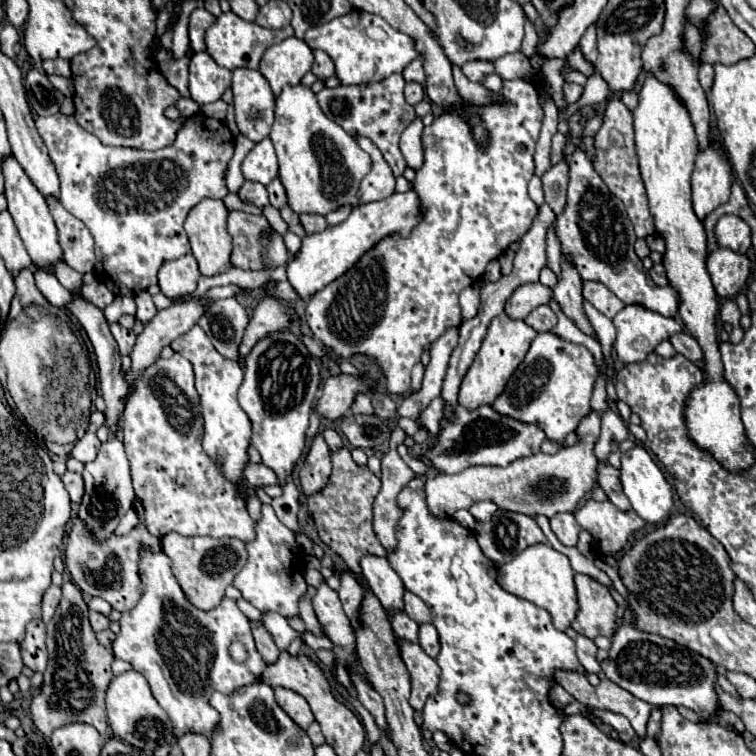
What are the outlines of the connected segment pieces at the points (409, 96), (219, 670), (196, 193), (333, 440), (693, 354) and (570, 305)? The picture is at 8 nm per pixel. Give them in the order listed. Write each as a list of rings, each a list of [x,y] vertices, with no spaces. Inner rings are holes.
[[[410,81],[410,83],[406,83],[406,87],[404,87],[404,97],[406,97],[406,101],[408,101],[410,105],[416,105],[416,103],[420,103],[420,101],[424,99],[424,87],[422,87],[420,83]]]
[[[140,547],[140,579],[144,585],[134,609],[122,613],[120,633],[114,639],[114,655],[128,661],[142,673],[160,707],[168,713],[176,737],[186,731],[212,735],[218,725],[218,713],[208,705],[214,691],[226,695],[260,679],[266,663],[260,657],[246,615],[228,597],[216,609],[196,609],[172,577],[170,557],[164,551]],[[242,641],[250,653],[248,661],[238,665],[228,655],[228,645]]]
[[[64,113],[36,117],[36,129],[46,143],[50,159],[56,165],[60,177],[60,203],[92,233],[96,243],[94,273],[114,295],[136,297],[140,291],[156,285],[156,273],[164,261],[178,259],[190,253],[190,241],[182,227],[188,211],[204,197],[224,199],[228,195],[224,173],[226,163],[232,159],[234,153],[234,137],[218,119],[192,117],[184,127],[180,127],[176,141],[158,151],[106,147],[92,133],[84,131],[74,121],[74,117]]]
[[[325,429],[323,437],[331,451],[337,451],[343,447],[342,438],[334,429]]]
[[[676,333],[676,335],[672,335],[670,339],[668,339],[672,345],[674,345],[674,349],[680,353],[680,355],[684,355],[686,359],[690,359],[690,361],[700,361],[702,359],[702,349],[700,349],[700,345],[696,343],[696,339],[692,337],[692,335],[688,335],[688,333]]]
[[[562,253],[562,271],[552,291],[554,291],[554,299],[560,303],[566,317],[572,319],[582,333],[592,335],[594,329],[582,311],[582,281],[572,261],[568,261],[568,253]]]

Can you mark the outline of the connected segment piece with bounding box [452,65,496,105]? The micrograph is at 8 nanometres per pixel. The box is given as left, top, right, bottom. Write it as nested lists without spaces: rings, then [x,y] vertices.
[[[452,65],[454,69],[454,83],[456,83],[456,89],[458,93],[466,99],[466,101],[472,101],[474,105],[488,105],[488,101],[496,101],[496,93],[494,91],[488,91],[484,85],[478,85],[478,83],[470,83],[462,69],[458,65]]]

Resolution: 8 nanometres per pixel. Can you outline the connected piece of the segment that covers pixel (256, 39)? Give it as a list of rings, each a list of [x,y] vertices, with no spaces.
[[[230,11],[230,13],[222,13],[214,21],[214,25],[206,31],[206,51],[220,67],[226,67],[226,69],[236,69],[236,67],[258,69],[262,53],[268,47],[272,47],[272,45],[276,45],[276,43],[280,43],[288,37],[294,37],[294,29],[290,25],[282,27],[282,29],[264,29],[256,23],[240,19],[238,15],[234,15]]]

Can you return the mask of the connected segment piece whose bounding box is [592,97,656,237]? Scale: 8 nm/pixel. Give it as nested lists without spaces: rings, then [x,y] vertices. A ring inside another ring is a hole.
[[[608,99],[604,121],[600,131],[594,135],[594,149],[596,155],[592,159],[596,173],[602,177],[602,181],[608,185],[608,189],[626,205],[628,217],[634,225],[636,237],[646,237],[648,233],[656,233],[652,217],[648,213],[648,199],[644,191],[644,183],[638,171],[638,157],[634,151],[634,129],[632,129],[632,113],[620,99]]]

